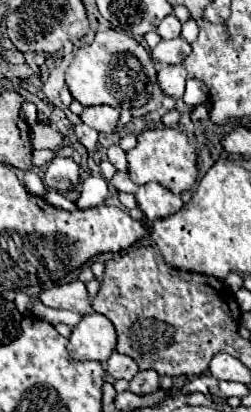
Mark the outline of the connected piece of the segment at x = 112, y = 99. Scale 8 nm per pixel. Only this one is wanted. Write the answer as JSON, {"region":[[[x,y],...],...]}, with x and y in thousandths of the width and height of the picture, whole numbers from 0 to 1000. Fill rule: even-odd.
{"region":[[[458,70],[386,75],[355,109],[307,119],[259,197],[299,245],[331,260],[355,255],[442,255],[458,265],[554,265],[570,260],[625,206],[618,158],[594,124],[538,100],[522,85],[498,85]]]}

